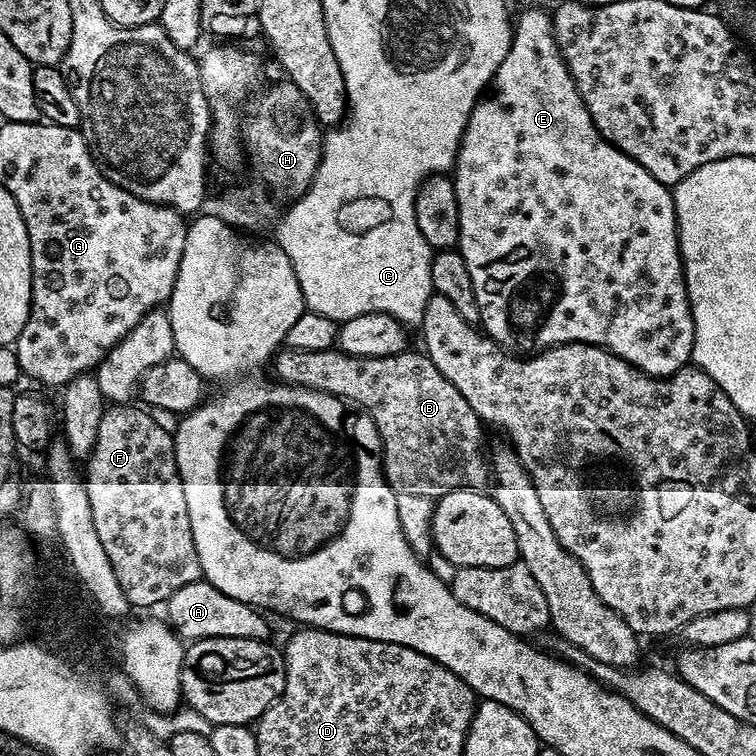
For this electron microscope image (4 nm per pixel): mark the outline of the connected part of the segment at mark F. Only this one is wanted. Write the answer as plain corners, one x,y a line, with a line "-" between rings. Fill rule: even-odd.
105,407
102,422
98,422
94,450
86,461
88,469
82,472
102,550
106,550
106,558
110,558
110,566
114,568
114,578
118,578
118,586
133,609
163,605
174,590
182,590
182,586
190,586
190,582
202,578
198,554
194,550
194,534
190,534
190,514
186,514
186,490
182,490
182,478
176,465
173,433
162,430
162,426
154,422
151,411
136,407

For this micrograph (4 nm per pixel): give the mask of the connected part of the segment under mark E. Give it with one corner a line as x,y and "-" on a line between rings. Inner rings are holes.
528,8
520,17
515,17
506,58
502,58
498,70
492,75
490,91
477,100
468,116
456,155
454,179
458,194
458,251
466,262
466,270
470,270
470,282
474,282
474,294
478,298
480,311
479,327
498,347
513,354
535,354
559,344
593,344
613,352
648,376
669,376
691,361
694,322
684,281
684,263
680,261
680,239
676,229
672,188
660,184
654,174
615,148
594,126
590,110
586,102
582,102
582,94
578,94
578,86
556,45
552,16
542,9

